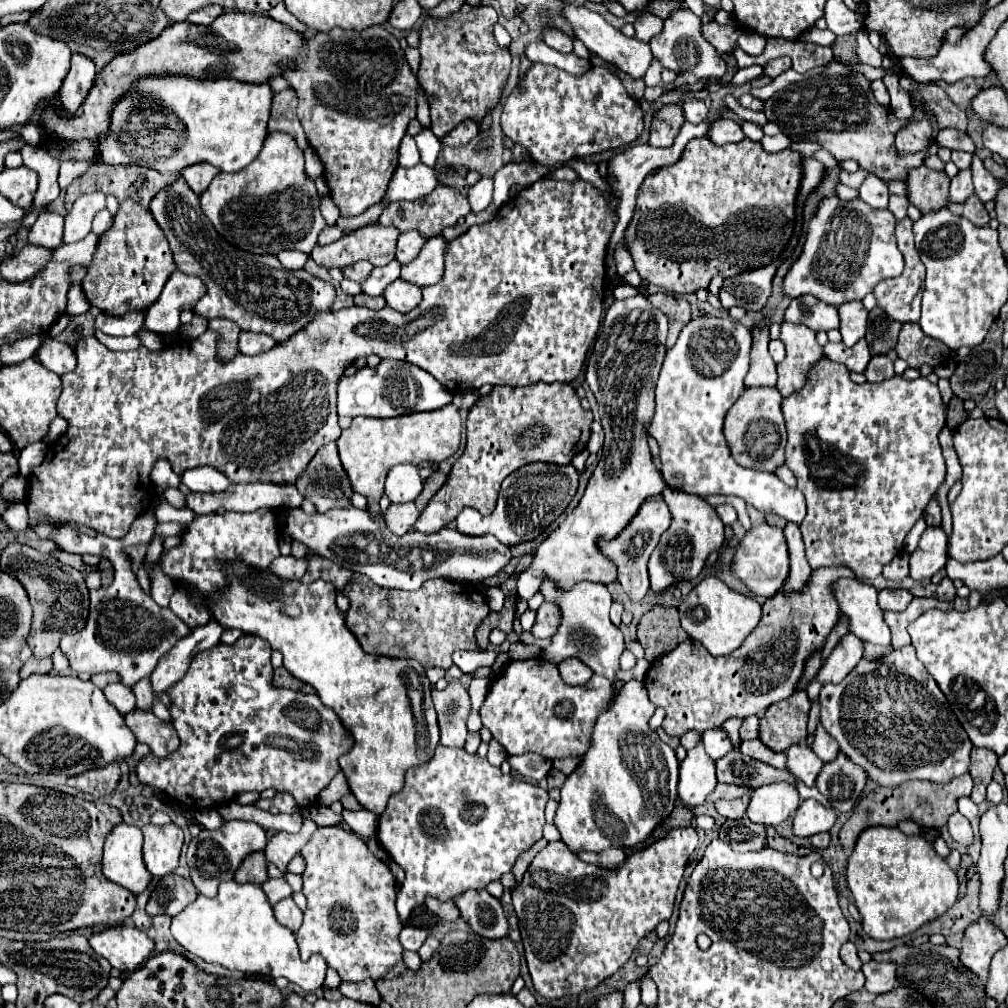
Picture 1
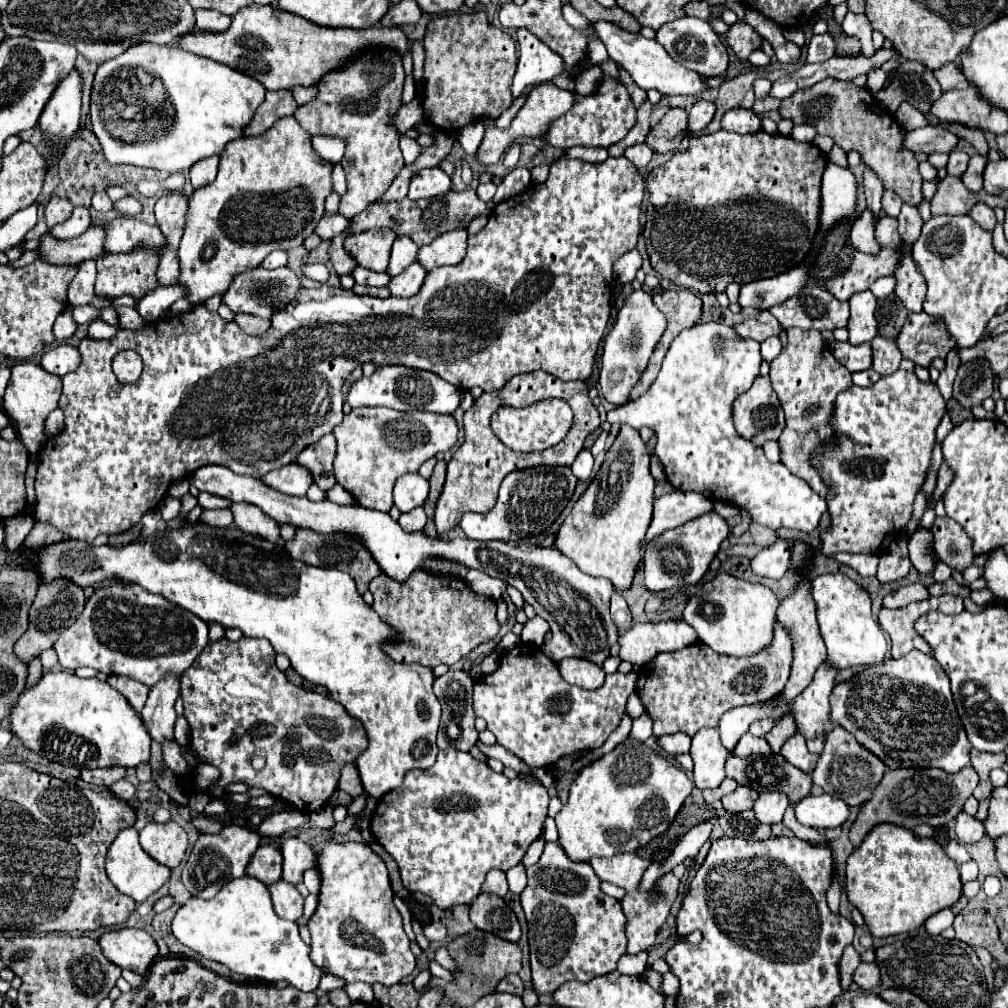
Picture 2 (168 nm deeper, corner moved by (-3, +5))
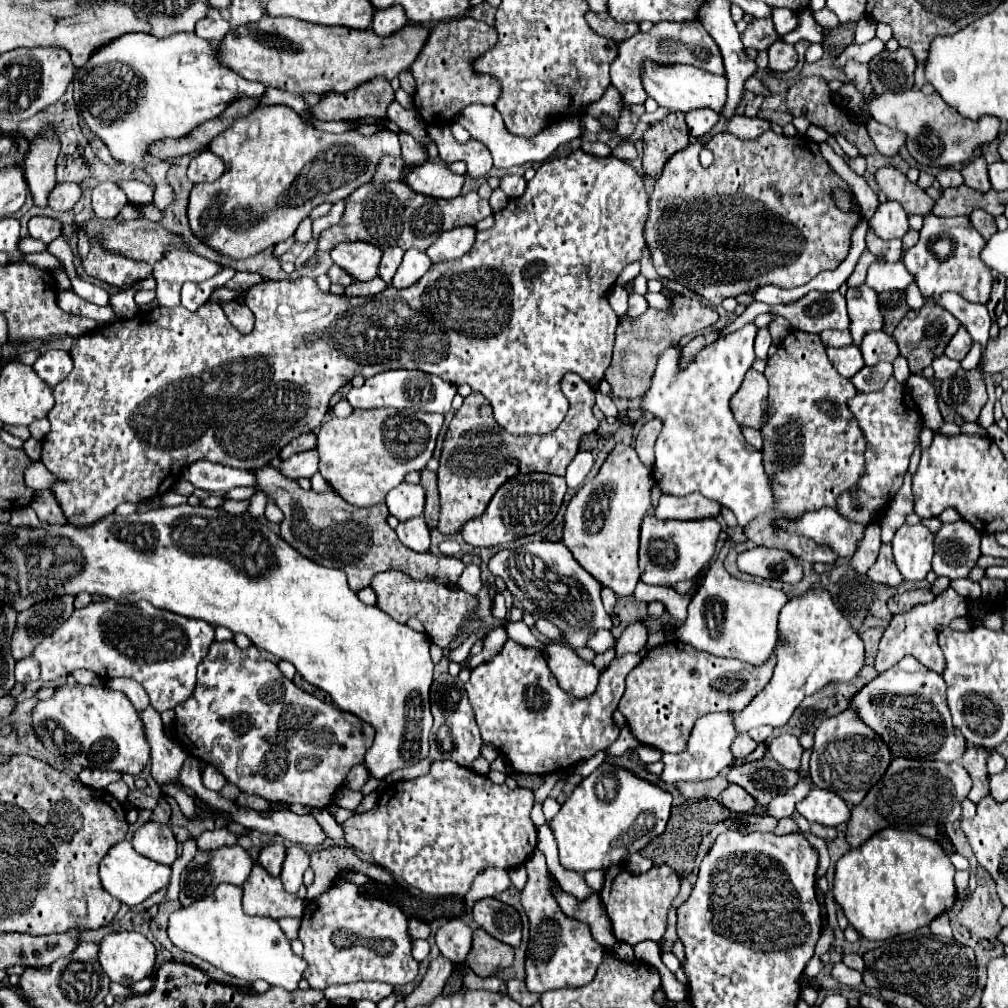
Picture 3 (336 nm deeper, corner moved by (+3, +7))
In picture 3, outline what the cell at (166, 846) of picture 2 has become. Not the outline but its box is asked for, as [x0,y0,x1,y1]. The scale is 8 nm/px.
[131,822,177,866]

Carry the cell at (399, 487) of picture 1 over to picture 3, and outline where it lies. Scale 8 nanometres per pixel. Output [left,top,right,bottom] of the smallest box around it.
[385,482,425,522]

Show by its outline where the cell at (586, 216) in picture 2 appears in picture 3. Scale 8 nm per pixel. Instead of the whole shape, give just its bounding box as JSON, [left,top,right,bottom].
[41,150,649,526]

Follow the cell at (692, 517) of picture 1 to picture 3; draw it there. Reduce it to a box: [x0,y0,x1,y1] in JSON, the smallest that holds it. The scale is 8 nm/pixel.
[639,514,721,586]

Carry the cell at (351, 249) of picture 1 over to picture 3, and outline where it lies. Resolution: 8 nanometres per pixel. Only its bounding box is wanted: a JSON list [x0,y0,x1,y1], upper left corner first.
[331,242,381,280]

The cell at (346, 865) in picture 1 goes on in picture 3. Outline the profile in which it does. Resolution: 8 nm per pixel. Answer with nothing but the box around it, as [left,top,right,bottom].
[299,882,419,990]

